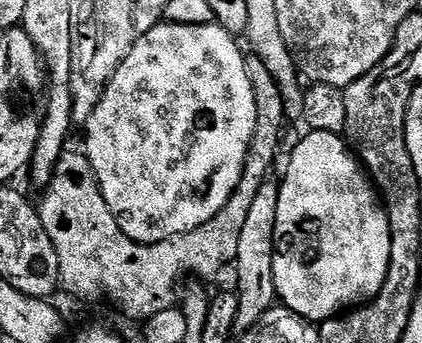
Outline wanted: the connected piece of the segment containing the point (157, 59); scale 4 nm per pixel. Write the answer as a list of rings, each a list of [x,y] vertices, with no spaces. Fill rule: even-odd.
[[[160,22],[155,28],[148,30],[148,34],[141,36],[128,56],[118,63],[118,68],[110,76],[98,104],[92,108],[84,123],[86,160],[90,163],[87,165],[98,181],[98,189],[104,202],[108,202],[108,210],[112,210],[112,218],[116,218],[116,226],[120,226],[120,230],[124,230],[128,238],[141,244],[155,244],[172,238],[172,234],[196,230],[196,226],[212,219],[226,205],[228,198],[232,198],[242,177],[246,155],[256,130],[256,94],[252,94],[252,78],[248,78],[246,56],[238,49],[237,42],[239,41],[217,22],[204,26]]]

